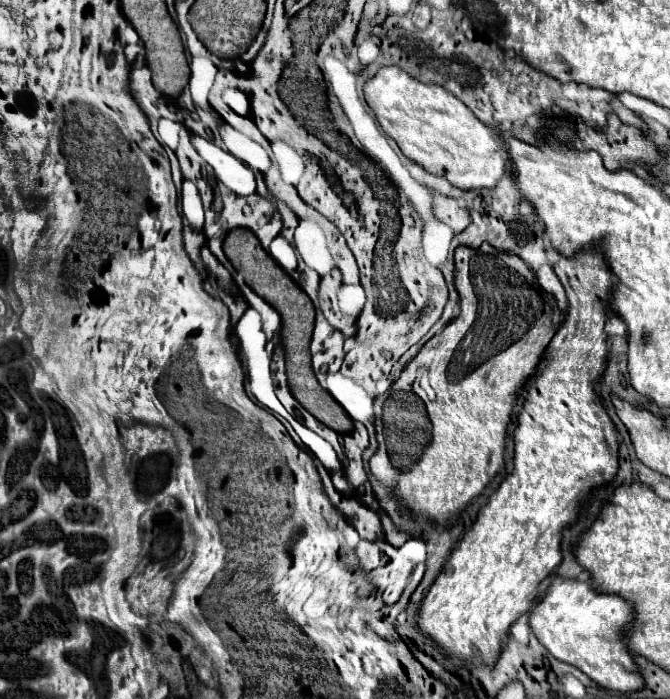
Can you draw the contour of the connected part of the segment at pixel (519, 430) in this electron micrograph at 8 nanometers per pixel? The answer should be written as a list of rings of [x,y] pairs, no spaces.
[[[592,248],[580,252],[572,260],[562,256],[554,270],[566,290],[570,308],[564,324],[548,344],[534,378],[526,384],[526,400],[514,432],[514,472],[490,496],[488,504],[478,512],[472,528],[452,550],[448,562],[422,600],[416,618],[422,634],[426,634],[444,656],[458,658],[460,662],[478,660],[486,666],[496,664],[510,624],[530,608],[536,598],[538,584],[562,562],[560,532],[568,522],[576,520],[576,506],[580,504],[580,498],[584,498],[590,488],[610,482],[618,470],[618,438],[614,424],[592,388],[592,380],[604,372],[606,364],[608,338],[604,322],[610,302],[608,294],[614,288],[616,278],[608,272],[602,254]]]

